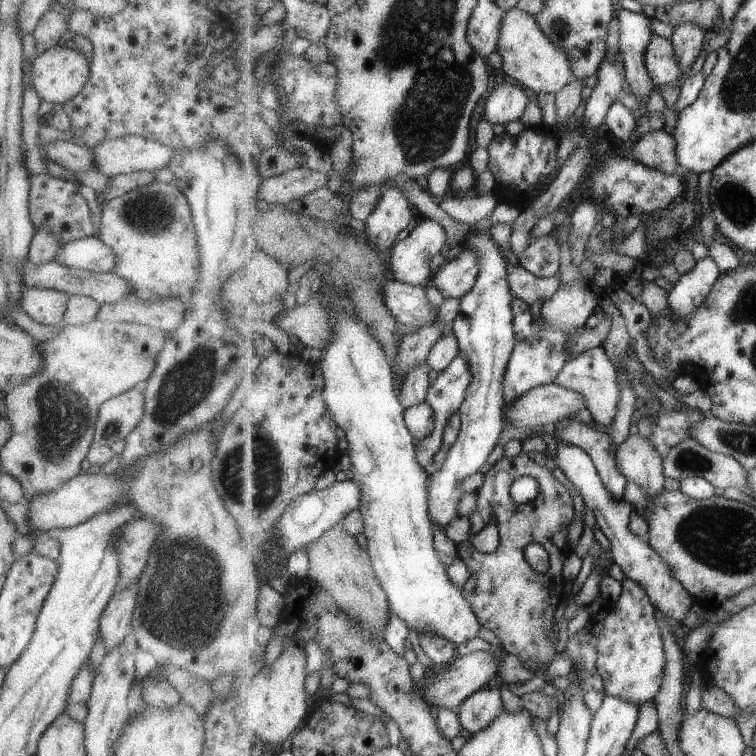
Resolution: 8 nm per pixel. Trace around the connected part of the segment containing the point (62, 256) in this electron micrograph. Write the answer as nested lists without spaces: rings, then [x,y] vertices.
[[[94,234],[60,244],[55,254],[55,262],[67,268],[95,273],[111,273],[115,266],[116,255]]]

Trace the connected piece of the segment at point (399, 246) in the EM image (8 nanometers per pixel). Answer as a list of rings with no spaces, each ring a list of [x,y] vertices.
[[[427,218],[391,248],[391,270],[397,281],[415,286],[425,284],[435,271],[431,269],[431,258],[446,248],[448,232]]]

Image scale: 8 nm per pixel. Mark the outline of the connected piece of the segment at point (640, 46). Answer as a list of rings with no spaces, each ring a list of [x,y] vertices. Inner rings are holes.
[[[624,8],[618,11],[617,17],[620,22],[619,52],[625,64],[626,81],[634,97],[646,106],[649,94],[656,89],[645,62],[647,46],[654,36],[651,30],[653,18]]]

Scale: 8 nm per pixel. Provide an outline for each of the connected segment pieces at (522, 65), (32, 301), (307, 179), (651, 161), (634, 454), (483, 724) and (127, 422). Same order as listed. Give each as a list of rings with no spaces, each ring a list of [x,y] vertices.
[[[518,6],[507,11],[503,18],[498,53],[503,58],[503,71],[537,95],[541,92],[551,92],[556,95],[565,85],[575,80],[567,52],[560,46],[555,46],[551,38],[547,38],[536,17]]]
[[[23,287],[21,306],[23,310],[42,325],[60,325],[66,309],[68,295],[55,289]]]
[[[304,164],[285,174],[264,179],[259,199],[262,205],[289,204],[318,188],[327,187],[330,172],[311,170]]]
[[[664,128],[645,133],[631,149],[633,158],[663,174],[677,174],[681,167],[675,137]]]
[[[631,434],[617,450],[617,464],[627,480],[645,488],[651,498],[665,490],[664,459],[648,437]]]
[[[485,688],[471,694],[459,710],[461,726],[471,735],[485,730],[493,720],[503,714],[505,704],[500,688]]]
[[[135,388],[108,398],[97,409],[92,442],[110,447],[116,440],[123,440],[139,424],[143,407],[144,396]]]

